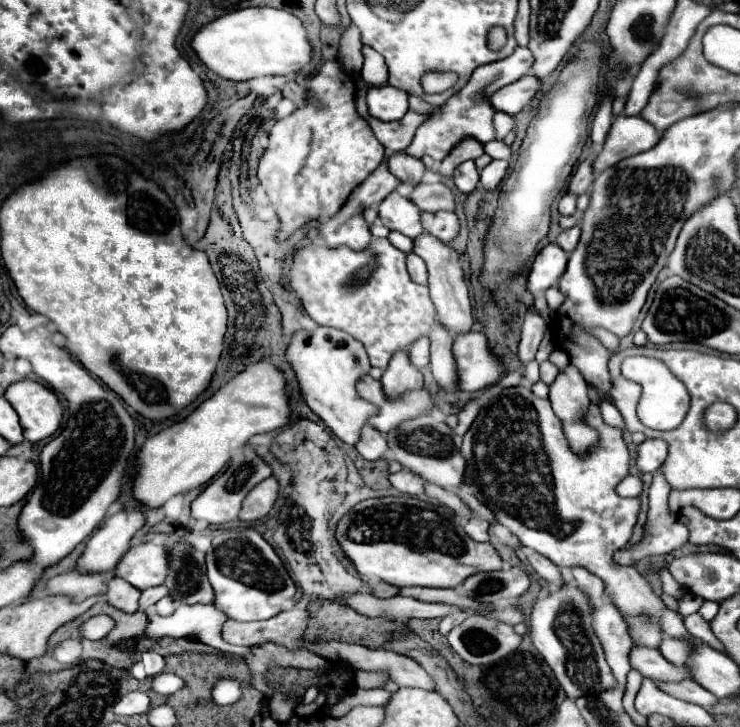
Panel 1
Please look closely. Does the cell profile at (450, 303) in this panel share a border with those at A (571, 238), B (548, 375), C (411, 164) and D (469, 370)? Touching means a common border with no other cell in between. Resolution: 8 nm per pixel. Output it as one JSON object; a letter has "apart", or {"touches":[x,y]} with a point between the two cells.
{"A":"apart","B":"apart","C":"apart","D":{"touches":[463,332]}}

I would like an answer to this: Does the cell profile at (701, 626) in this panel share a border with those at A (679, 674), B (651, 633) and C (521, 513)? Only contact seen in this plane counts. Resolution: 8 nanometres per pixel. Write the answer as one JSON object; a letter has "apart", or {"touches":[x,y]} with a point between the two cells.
{"A":"apart","B":"apart","C":{"touches":[686,628]}}

